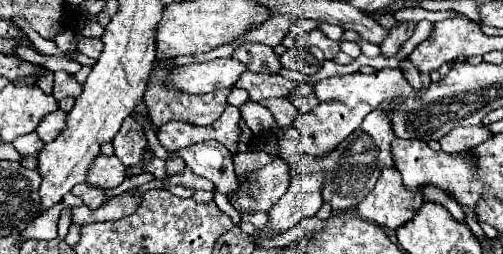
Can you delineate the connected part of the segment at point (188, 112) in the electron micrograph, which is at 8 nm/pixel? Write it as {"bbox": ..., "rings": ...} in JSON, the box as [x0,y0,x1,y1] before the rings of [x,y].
{"bbox":[144,60,230,128],"rings":[[[160,60],[160,66],[154,64],[152,66],[152,74],[148,78],[148,86],[146,86],[146,92],[144,92],[144,106],[150,114],[150,122],[152,126],[160,128],[162,124],[170,122],[170,120],[180,120],[180,122],[190,122],[194,126],[210,126],[214,120],[220,118],[220,114],[224,112],[226,108],[226,98],[230,94],[230,90],[214,90],[212,94],[178,94],[178,90],[162,90],[162,86],[158,86],[158,78],[162,78],[162,74],[168,74],[170,72],[170,66],[162,66],[162,60]]]}

